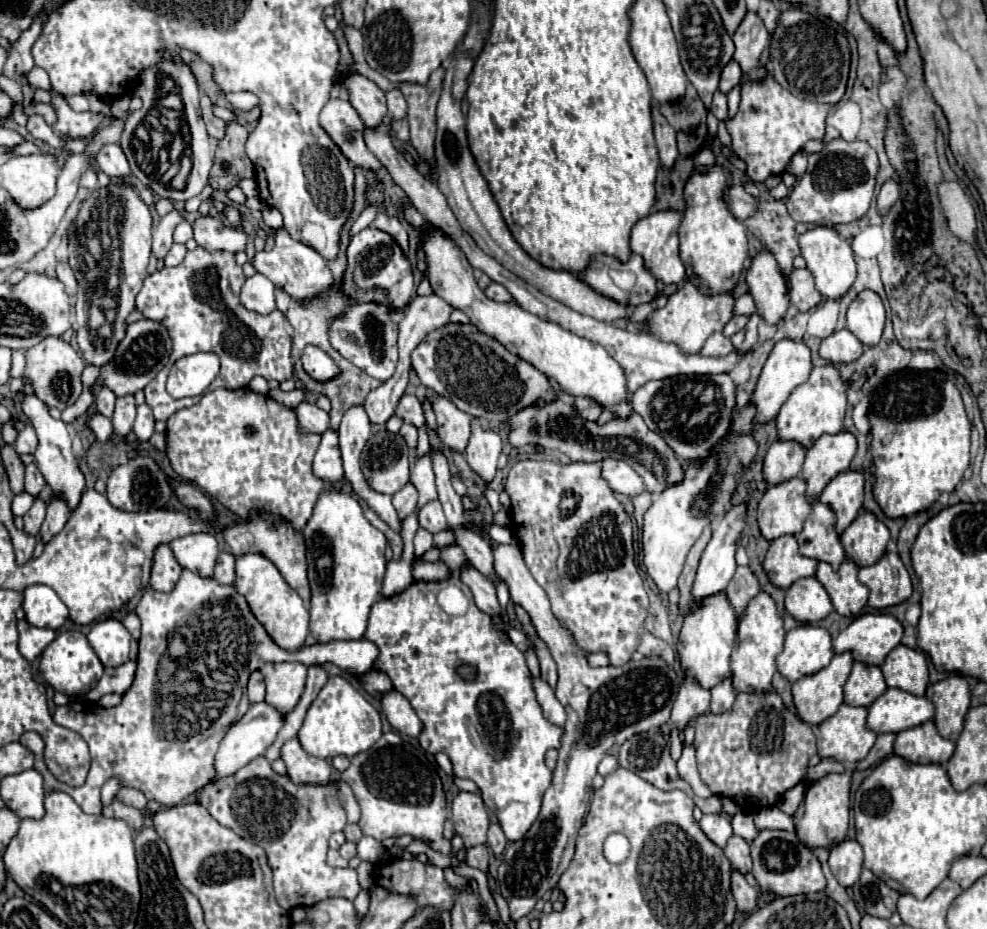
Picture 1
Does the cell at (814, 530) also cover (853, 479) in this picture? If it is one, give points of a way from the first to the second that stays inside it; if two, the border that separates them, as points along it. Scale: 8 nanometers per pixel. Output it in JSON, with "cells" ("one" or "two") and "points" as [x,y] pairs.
{"cells":"two","points":[[818,501],[829,504],[835,511],[837,515],[836,529],[840,535]]}

